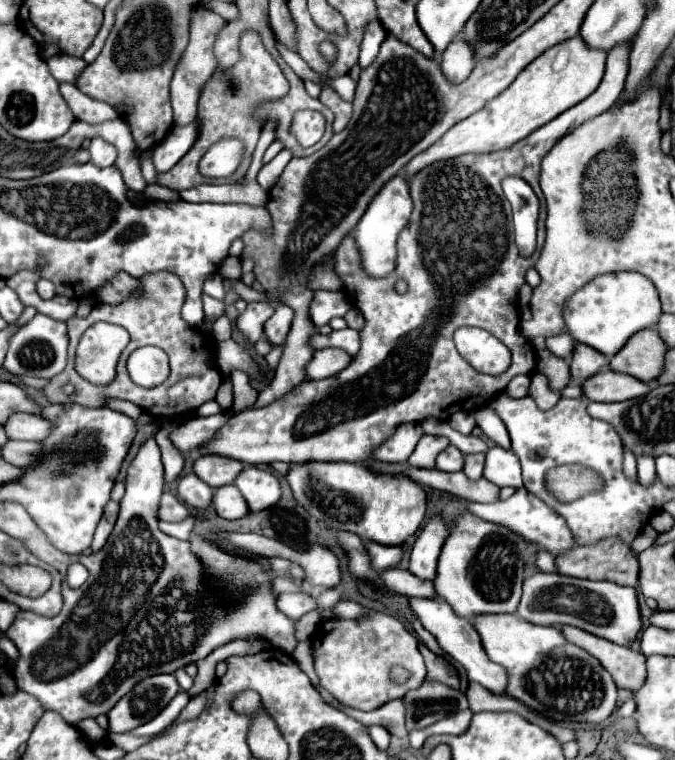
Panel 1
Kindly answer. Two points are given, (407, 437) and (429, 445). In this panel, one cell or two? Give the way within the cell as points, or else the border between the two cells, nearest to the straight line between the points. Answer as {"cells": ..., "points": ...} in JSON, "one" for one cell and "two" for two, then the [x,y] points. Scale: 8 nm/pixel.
{"cells":"two","points":[[407,462],[421,437],[426,434]]}

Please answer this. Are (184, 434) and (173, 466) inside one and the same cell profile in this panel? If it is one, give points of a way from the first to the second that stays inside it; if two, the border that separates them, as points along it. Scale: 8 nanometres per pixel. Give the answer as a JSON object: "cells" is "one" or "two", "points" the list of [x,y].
{"cells":"two","points":[[175,424],[174,429],[170,430],[169,439],[186,456]]}

